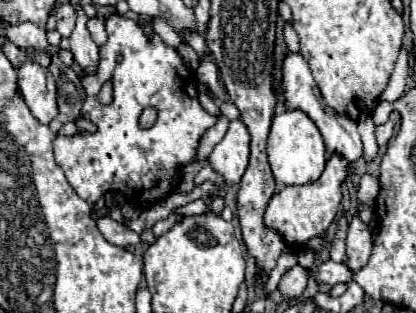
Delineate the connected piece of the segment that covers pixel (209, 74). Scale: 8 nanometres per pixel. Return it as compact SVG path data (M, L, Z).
M206 51L206 55L198 59L196 75L198 75L200 81L206 81L206 85L210 85L210 89L212 89L212 93L214 93L216 97L220 97L222 101L228 101L228 97L224 95L224 91L222 91L220 85L218 85L218 67L216 67L214 57L212 57L210 51Z

